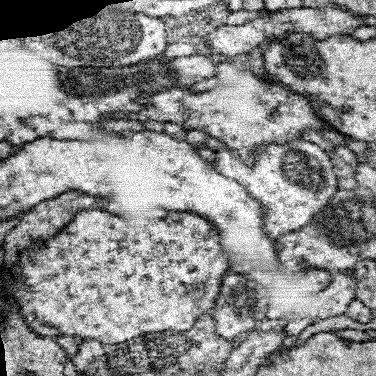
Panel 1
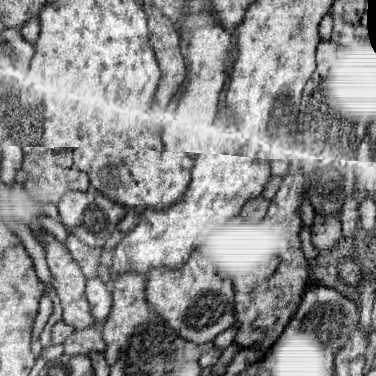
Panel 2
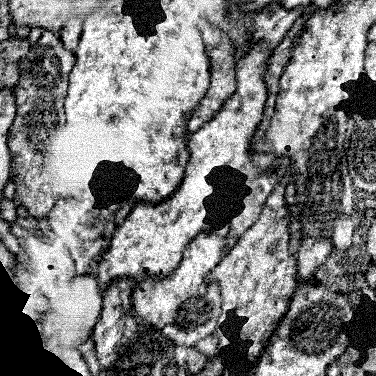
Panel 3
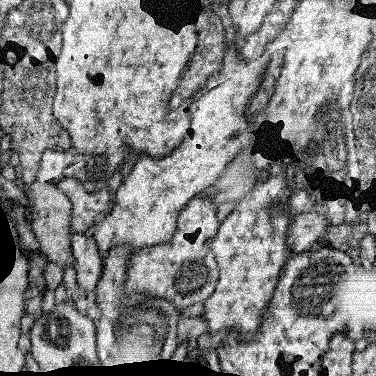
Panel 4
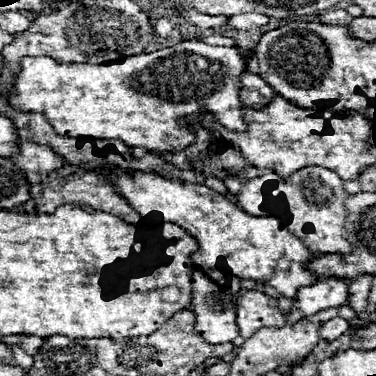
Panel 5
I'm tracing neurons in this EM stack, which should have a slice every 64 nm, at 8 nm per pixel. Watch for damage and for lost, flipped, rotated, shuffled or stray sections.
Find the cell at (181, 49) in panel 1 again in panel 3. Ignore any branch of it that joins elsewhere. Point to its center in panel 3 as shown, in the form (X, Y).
(343, 231)

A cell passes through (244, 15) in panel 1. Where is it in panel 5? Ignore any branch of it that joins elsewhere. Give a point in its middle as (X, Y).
(335, 15)

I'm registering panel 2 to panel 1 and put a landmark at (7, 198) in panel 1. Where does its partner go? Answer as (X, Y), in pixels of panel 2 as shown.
(187, 5)

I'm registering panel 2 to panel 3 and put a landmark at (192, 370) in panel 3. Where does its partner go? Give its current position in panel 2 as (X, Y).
(202, 369)

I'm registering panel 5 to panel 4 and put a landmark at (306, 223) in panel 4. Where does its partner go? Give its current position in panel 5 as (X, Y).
(239, 84)

